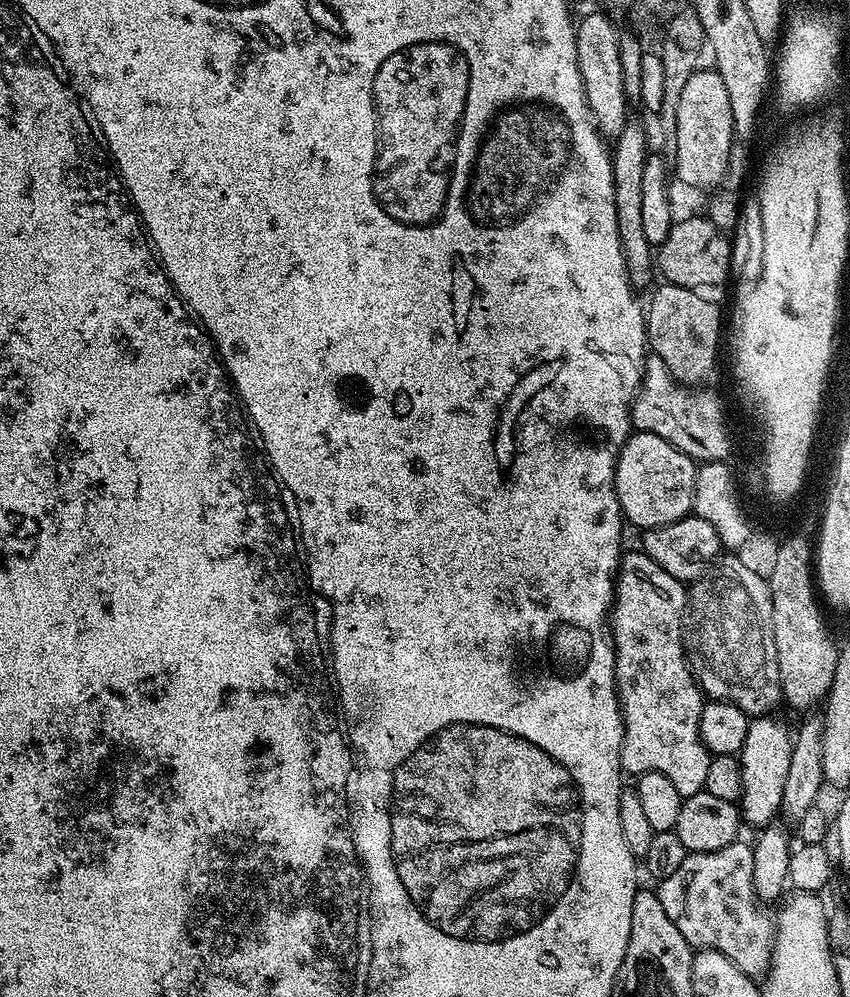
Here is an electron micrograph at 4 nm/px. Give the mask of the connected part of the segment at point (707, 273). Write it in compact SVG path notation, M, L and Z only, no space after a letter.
M707 215L692 216L689 220L677 219L666 238L655 249L654 264L667 283L709 290L715 284L722 283L728 276L728 268L730 272L733 267L732 246L729 237L720 234Z

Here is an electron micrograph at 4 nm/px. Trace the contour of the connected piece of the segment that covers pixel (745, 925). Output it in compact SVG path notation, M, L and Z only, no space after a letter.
M737 842L713 852L689 852L686 862L678 866L675 874L659 881L655 894L670 922L678 926L682 938L686 938L693 949L713 948L730 958L747 976L768 975L776 941L776 921L773 913L768 913L756 897L751 843Z

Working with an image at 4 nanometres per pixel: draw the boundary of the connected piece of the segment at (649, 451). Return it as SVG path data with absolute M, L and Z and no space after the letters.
M633 431L616 455L614 490L625 521L639 530L661 528L693 511L697 461L658 434Z

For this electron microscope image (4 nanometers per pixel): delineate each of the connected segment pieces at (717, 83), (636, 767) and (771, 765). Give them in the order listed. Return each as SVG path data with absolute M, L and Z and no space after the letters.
M698 70L690 78L690 82L686 82L685 88L682 90L682 98L678 98L678 110L676 111L676 154L674 163L676 163L676 172L674 168L674 176L681 180L684 184L689 184L692 188L714 188L719 189L723 182L724 175L727 172L727 162L731 148L734 145L734 133L732 126L732 116L730 108L730 97L726 92L726 86L723 85L722 78L715 70Z
M643 550L636 552L625 551L620 558L620 571L614 577L614 599L610 613L610 639L612 649L616 652L616 696L620 700L620 713L624 719L624 737L622 738L622 750L620 751L620 767L625 773L633 772L633 777L639 778L643 772L658 772L666 775L677 787L681 799L692 797L703 791L707 772L713 755L707 746L700 741L700 719L706 703L706 697L700 690L699 684L692 676L692 668L688 664L686 655L686 620L685 612L688 607L688 593L685 585L678 578L666 574L658 562L654 562Z
M775 715L749 719L746 742L738 754L742 770L742 794L738 801L740 815L745 825L753 824L756 830L773 823L781 815L782 790L786 790L786 774L790 774L790 754L793 733Z

